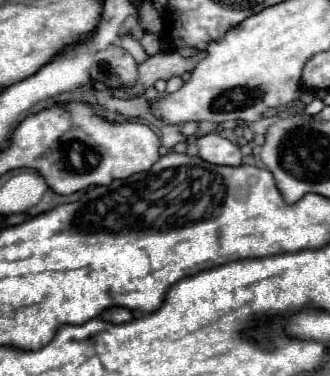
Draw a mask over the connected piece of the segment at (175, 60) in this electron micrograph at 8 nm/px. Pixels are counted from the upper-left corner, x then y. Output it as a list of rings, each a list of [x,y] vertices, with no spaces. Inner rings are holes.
[[[161,50],[155,56],[149,56],[141,66],[139,66],[139,82],[135,88],[125,88],[129,96],[135,96],[147,88],[151,88],[159,80],[169,80],[173,76],[183,76],[185,72],[191,72],[199,60],[207,56],[205,50],[195,52],[191,58],[181,56],[177,50]]]

